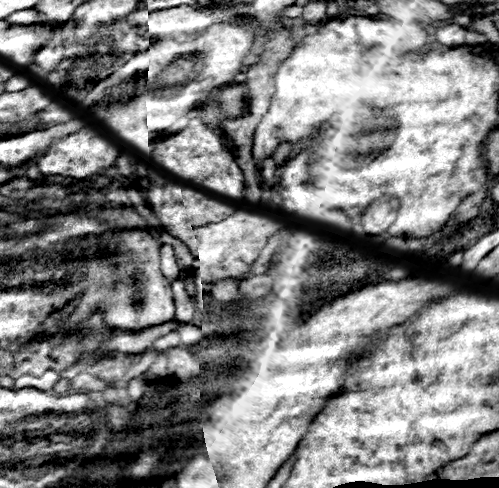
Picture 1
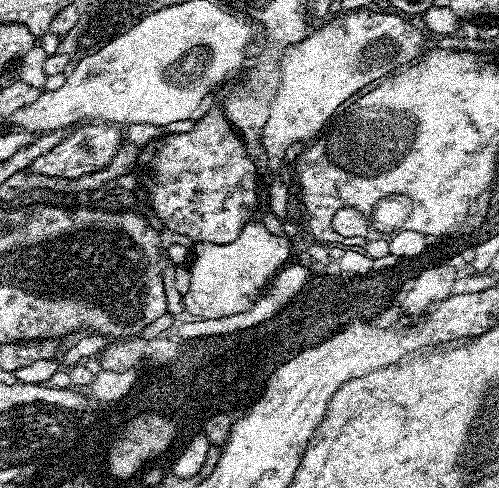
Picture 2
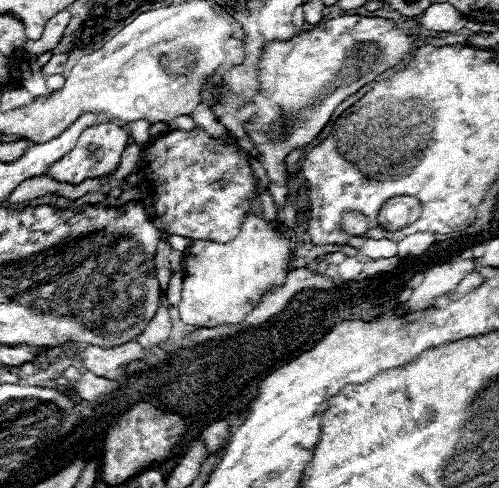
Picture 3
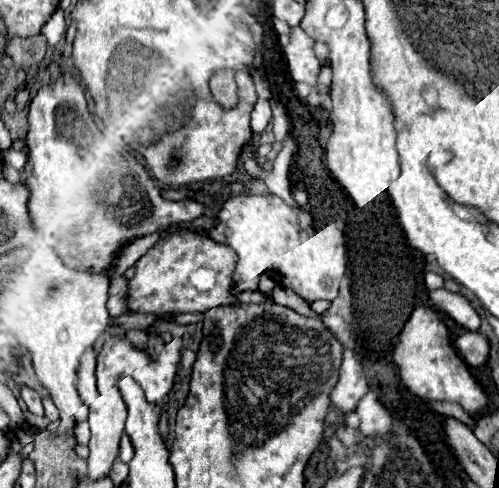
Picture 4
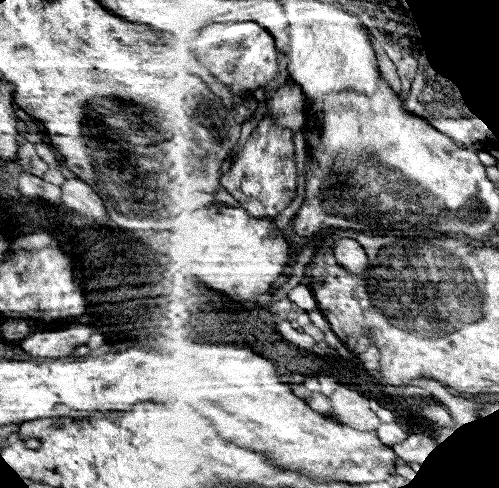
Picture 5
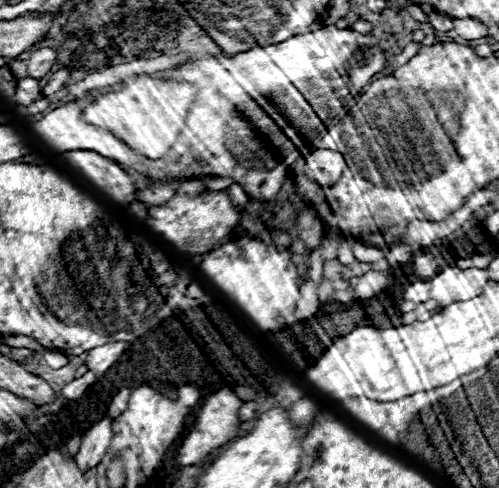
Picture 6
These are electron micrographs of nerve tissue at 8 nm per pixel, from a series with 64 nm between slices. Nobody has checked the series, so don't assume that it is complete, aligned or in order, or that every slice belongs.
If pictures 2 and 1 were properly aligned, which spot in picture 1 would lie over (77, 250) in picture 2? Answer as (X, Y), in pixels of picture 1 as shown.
(86, 253)

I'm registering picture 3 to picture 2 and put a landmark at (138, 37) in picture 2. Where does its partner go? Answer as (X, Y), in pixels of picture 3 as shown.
(132, 31)

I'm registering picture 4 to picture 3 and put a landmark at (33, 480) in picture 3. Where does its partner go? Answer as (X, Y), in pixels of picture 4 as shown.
(472, 483)

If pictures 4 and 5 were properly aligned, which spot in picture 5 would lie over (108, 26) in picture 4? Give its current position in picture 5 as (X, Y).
(494, 307)

